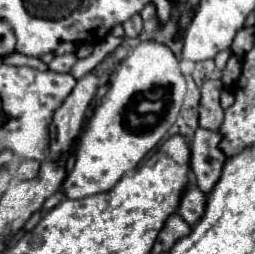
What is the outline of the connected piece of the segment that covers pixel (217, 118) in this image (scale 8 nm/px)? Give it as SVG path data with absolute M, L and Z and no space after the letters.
M213 77L203 83L201 87L201 101L199 101L199 127L217 131L223 121L223 109L219 105L221 93L221 79Z

